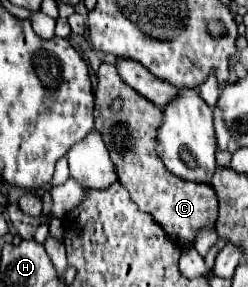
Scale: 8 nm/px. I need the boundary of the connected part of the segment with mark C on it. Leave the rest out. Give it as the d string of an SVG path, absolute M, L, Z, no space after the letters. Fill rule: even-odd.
M100 63L96 77L98 85L94 91L94 129L100 131L104 137L110 159L118 173L118 181L124 185L124 189L128 189L138 209L142 213L152 215L180 249L190 249L194 245L196 233L200 229L212 229L218 221L218 199L212 191L212 185L184 181L172 175L156 157L154 137L162 121L162 109L158 105L128 87L118 77L116 67L112 63ZM116 97L124 99L124 107L122 113L112 115L110 103Z

